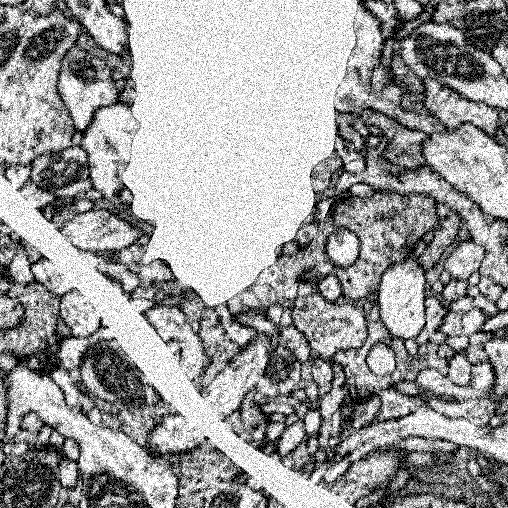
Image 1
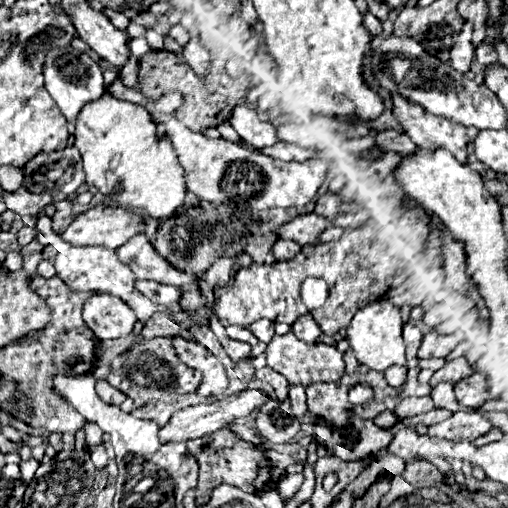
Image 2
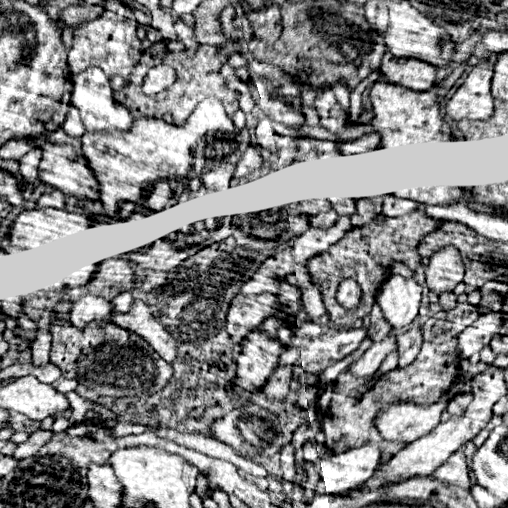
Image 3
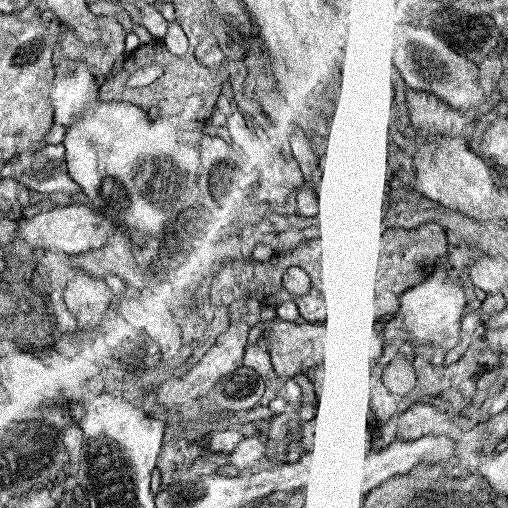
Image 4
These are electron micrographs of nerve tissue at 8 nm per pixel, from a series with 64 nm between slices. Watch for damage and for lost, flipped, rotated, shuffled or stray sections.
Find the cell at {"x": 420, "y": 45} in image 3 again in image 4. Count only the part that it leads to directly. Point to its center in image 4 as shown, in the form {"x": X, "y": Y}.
{"x": 424, "y": 61}

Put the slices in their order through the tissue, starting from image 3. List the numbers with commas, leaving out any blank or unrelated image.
3, 4, 1, 2

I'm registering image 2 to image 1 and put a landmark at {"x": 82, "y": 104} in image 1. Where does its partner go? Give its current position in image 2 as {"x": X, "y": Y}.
{"x": 74, "y": 104}

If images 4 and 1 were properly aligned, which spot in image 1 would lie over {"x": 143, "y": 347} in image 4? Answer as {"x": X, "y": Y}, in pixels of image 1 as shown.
{"x": 136, "y": 378}

